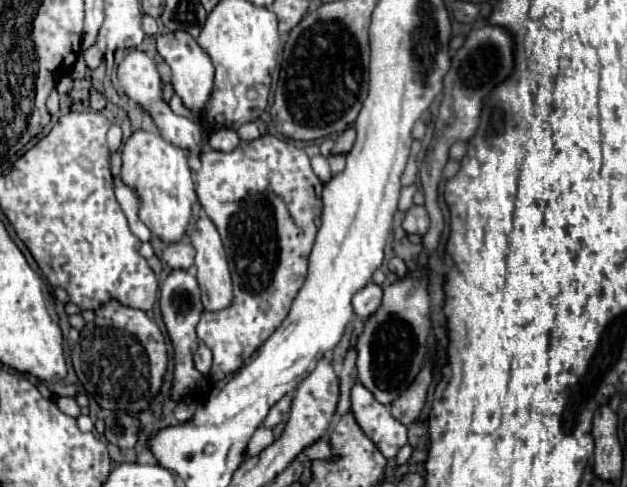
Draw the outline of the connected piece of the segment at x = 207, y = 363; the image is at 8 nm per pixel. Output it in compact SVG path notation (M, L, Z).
M199 345L199 349L197 349L197 353L195 353L195 367L201 371L201 373L209 373L209 369L211 369L211 351L209 351L209 347L207 345Z

